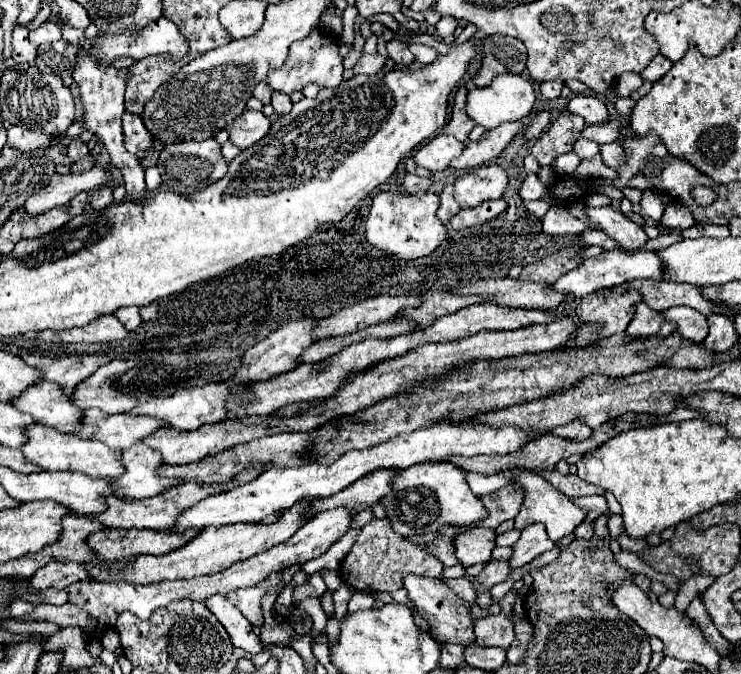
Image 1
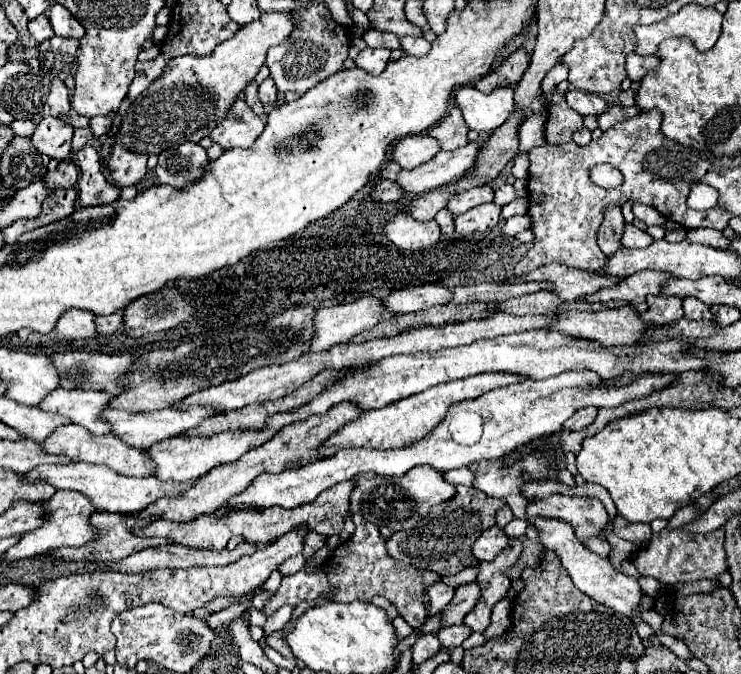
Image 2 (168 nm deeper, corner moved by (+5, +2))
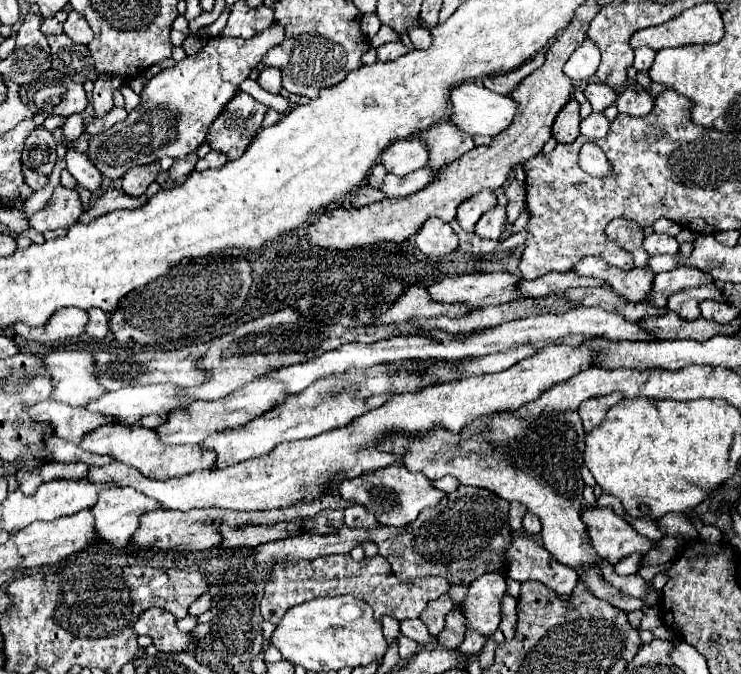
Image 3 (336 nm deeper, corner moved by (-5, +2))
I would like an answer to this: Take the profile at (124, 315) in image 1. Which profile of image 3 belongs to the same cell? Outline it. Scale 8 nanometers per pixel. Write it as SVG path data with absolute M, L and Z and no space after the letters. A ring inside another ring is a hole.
M94 308L94 310L88 310L90 314L90 326L86 328L88 336L90 338L96 338L96 340L102 340L110 334L110 316L104 314L102 310Z

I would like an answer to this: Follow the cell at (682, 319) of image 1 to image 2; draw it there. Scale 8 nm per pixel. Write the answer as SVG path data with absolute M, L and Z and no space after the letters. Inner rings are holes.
M684 298L684 318L688 318L688 320L714 320L716 316L710 312L710 306L700 302L698 298Z

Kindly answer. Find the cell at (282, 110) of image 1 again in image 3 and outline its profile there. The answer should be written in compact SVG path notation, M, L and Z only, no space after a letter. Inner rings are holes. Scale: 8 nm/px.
M264 68L260 72L260 78L258 78L258 84L270 92L270 94L278 94L280 88L282 88L282 74L278 68Z

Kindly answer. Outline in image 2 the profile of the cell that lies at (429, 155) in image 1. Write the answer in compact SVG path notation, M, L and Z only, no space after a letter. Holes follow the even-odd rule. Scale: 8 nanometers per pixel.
M420 134L420 136L406 136L402 140L398 140L392 148L392 160L400 166L400 168L414 168L420 166L424 162L428 162L430 158L434 158L440 152L440 144L428 136L428 134Z

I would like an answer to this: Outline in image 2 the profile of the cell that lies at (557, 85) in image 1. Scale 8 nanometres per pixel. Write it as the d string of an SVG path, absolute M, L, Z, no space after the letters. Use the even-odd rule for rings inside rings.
M556 64L548 74L546 74L546 78L542 80L542 90L544 92L550 92L550 90L554 90L562 80L566 80L568 78L568 66L564 66L564 64Z

